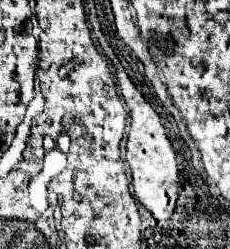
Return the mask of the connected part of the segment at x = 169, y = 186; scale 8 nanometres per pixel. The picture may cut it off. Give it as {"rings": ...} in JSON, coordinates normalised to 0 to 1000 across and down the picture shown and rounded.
{"rings":[[[426,161],[452,217],[487,241],[504,273],[504,313],[513,345],[539,394],[539,418],[565,442],[565,530],[548,554],[548,651],[574,691],[574,747],[583,747],[583,787],[591,803],[617,803],[643,787],[643,803],[670,787],[678,795],[678,884],[730,884],[757,851],[757,819],[774,795],[774,667],[765,667],[765,627],[748,602],[748,578],[713,530],[713,506],[696,490],[696,466],[670,450],[670,434],[626,402],[617,369],[583,345],[583,329],[557,313],[539,265],[513,249],[496,225],[496,201],[461,161]]]}

